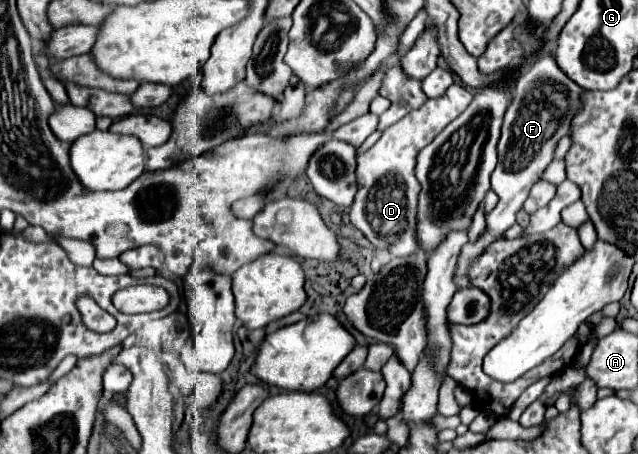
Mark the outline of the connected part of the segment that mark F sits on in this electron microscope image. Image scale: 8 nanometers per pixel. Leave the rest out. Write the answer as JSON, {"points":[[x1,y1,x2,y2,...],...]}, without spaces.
{"points":[[546,54,544,58,538,58,516,82,514,100,510,108,506,110,504,124,502,124,502,136,498,142,498,164,492,172,492,190,498,194,496,208,486,216,486,232,480,236,478,242,466,244,458,258,458,274,466,274,468,266,476,256,480,256,488,244,498,240,502,232,506,232,516,222,516,212,522,208,530,188,534,182,542,178,542,172,546,166,554,160,554,150,558,140,568,134,570,122,576,116,576,110,580,110,580,98,586,90,580,90,576,82,572,82,560,66,556,66,556,60,552,54]]}

